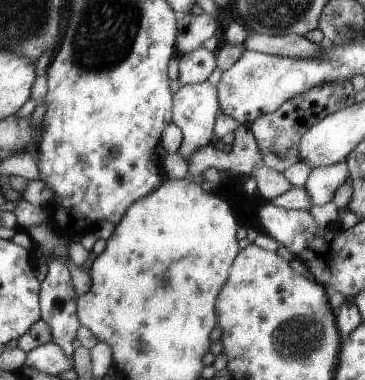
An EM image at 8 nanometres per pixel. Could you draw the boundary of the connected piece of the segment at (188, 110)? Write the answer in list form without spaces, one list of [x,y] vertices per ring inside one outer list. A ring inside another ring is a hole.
[[[208,81],[184,85],[175,92],[173,122],[183,132],[183,143],[178,154],[185,161],[200,148],[212,144],[219,114],[217,88]]]

